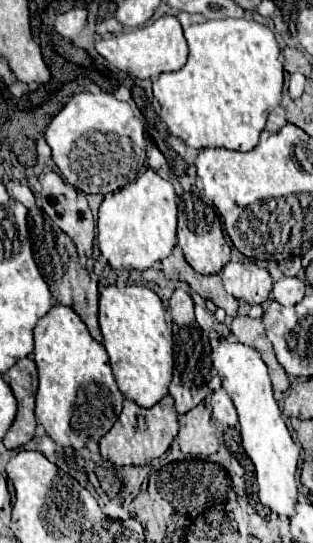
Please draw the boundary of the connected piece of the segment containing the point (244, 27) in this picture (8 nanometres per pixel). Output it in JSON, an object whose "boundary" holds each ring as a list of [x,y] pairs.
{"boundary":[[[215,19],[195,23],[185,31],[189,43],[189,59],[183,69],[175,73],[163,73],[153,83],[153,95],[161,105],[159,117],[167,129],[181,137],[193,149],[219,147],[233,151],[251,151],[259,143],[259,135],[265,127],[267,115],[281,103],[283,93],[283,65],[275,35],[253,19]]]}

